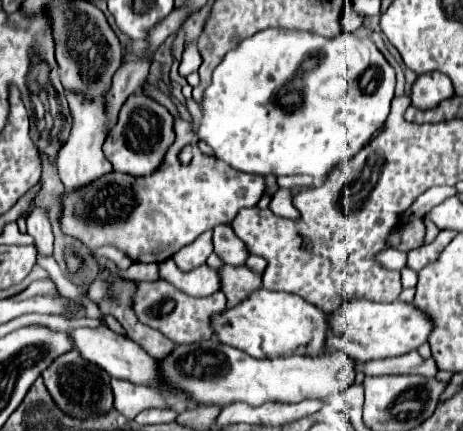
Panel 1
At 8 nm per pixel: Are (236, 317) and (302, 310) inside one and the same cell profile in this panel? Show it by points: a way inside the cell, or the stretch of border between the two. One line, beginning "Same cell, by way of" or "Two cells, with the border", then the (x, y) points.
Same cell, by way of (268, 330)

